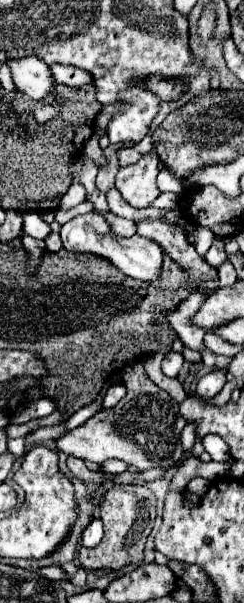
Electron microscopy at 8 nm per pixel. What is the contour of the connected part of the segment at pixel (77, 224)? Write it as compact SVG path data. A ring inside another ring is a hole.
M86 213L86 215L78 215L78 217L70 219L68 223L62 225L60 237L62 237L62 245L68 251L96 253L100 257L106 257L122 273L126 273L126 275L130 275L134 279L142 279L142 281L154 281L154 279L158 279L160 263L162 263L162 249L158 249L158 245L154 245L150 239L142 239L137 234L128 238L118 237L106 225L106 221L98 213ZM98 227L102 231L98 231Z

